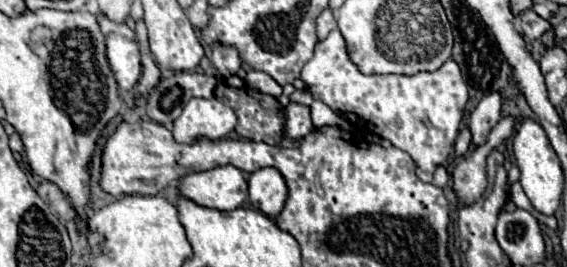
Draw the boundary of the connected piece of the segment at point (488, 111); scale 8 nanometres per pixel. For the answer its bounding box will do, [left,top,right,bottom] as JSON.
[469,92,501,146]

